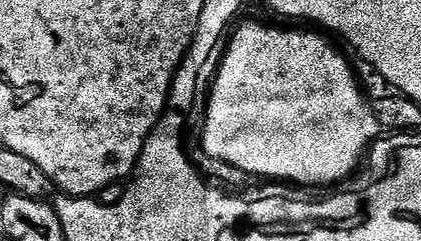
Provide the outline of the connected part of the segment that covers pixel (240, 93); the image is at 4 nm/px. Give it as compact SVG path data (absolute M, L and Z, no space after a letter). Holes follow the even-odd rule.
M238 23L232 29L228 37L225 51L221 57L221 64L217 68L217 75L214 76L212 85L207 93L209 105L205 108L205 129L201 132L201 140L205 143L205 152L213 160L222 160L241 172L250 172L253 176L266 176L269 180L294 180L297 184L325 185L328 180L337 180L337 176L345 176L349 168L353 168L353 160L357 160L357 152L361 152L361 144L373 136L373 119L370 119L369 112L362 107L361 99L358 99L357 90L350 80L350 74L346 71L345 64L339 59L336 47L324 40L326 37L320 31L296 32L296 27L272 28L269 24L241 24ZM322 136L329 140L329 148L321 148L317 139Z

